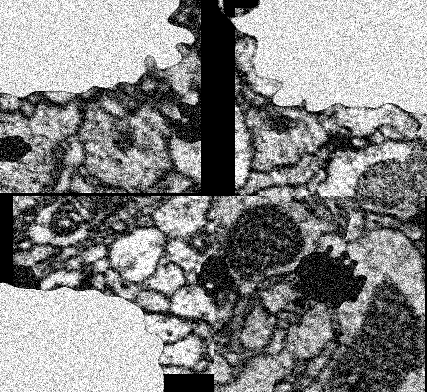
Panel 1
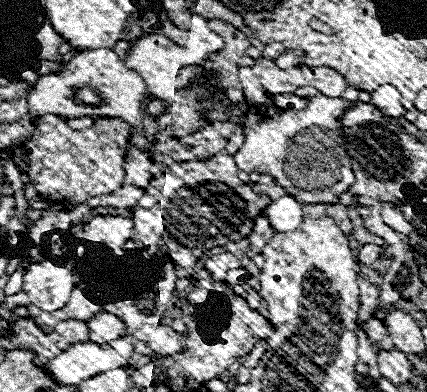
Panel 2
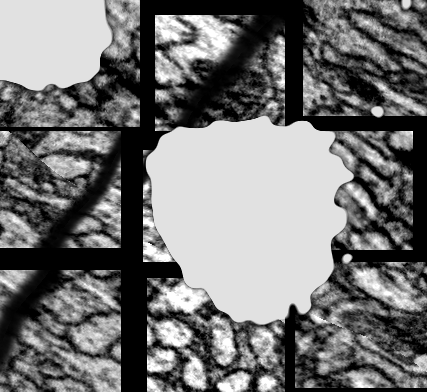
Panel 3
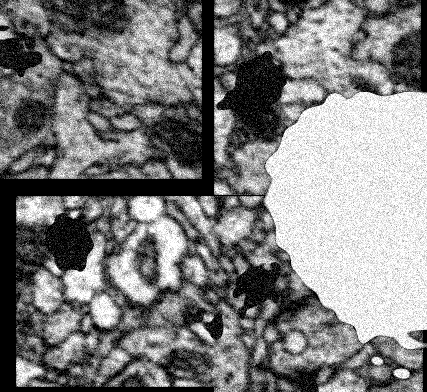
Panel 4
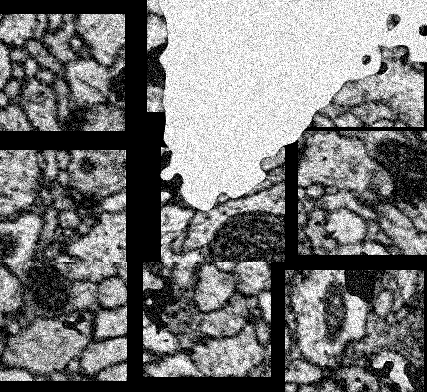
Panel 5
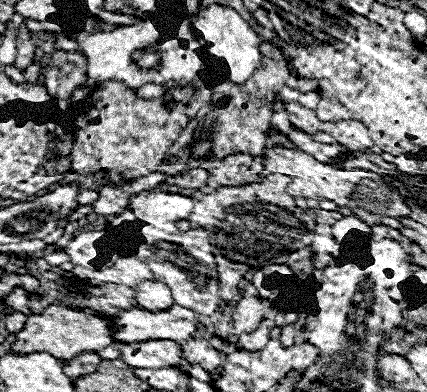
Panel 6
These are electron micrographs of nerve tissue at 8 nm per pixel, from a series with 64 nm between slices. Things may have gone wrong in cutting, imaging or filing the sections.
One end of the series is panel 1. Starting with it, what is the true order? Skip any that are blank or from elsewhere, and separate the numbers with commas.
1, 2, 6, 5, 4, 3

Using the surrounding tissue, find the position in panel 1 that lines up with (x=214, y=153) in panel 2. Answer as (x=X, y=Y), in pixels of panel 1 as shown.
(x=299, y=182)

